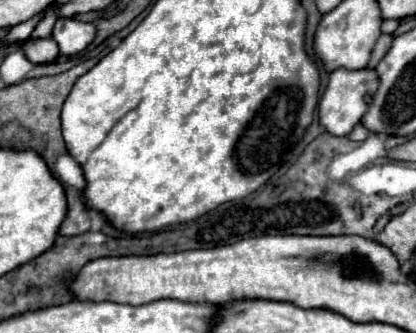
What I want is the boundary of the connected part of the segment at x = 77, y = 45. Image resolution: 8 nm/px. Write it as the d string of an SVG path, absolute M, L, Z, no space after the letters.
M58 17L52 39L58 43L62 55L76 55L86 49L96 37L96 25L78 19Z

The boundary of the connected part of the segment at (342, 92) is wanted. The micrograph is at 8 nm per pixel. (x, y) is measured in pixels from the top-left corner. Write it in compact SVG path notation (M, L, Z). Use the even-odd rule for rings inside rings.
M336 69L336 71L332 71L330 79L328 79L328 85L326 85L326 89L324 89L324 93L318 101L318 121L320 121L320 125L330 135L346 137L368 109L368 105L364 101L364 95L374 93L376 87L378 87L376 71L370 71L370 69L358 69L358 71Z

